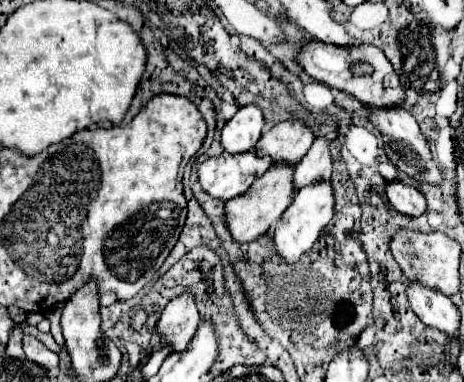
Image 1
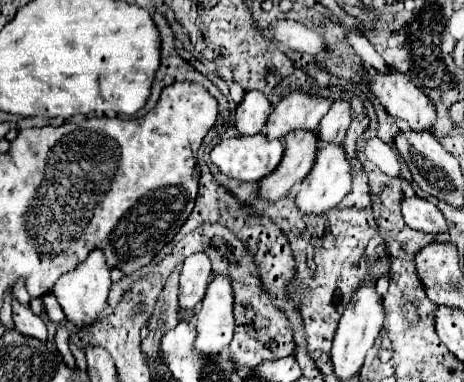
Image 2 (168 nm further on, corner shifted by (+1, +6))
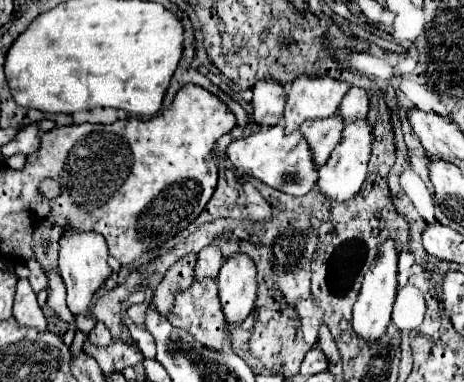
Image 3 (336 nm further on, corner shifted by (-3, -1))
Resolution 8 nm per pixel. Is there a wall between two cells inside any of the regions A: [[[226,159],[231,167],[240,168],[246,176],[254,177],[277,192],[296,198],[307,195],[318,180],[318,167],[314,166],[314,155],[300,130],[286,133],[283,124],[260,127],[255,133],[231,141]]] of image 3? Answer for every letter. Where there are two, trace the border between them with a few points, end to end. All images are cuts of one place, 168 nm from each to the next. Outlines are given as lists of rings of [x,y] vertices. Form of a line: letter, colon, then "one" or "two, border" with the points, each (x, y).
A: one

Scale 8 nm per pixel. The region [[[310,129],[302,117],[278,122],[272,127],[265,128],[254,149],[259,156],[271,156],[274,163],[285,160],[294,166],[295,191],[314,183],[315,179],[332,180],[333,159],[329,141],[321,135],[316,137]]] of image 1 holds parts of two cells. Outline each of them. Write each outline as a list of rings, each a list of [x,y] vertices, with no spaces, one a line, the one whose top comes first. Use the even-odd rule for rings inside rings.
[[[304,118],[287,119],[265,128],[254,151],[259,156],[271,156],[272,161],[285,160],[295,166],[308,152],[316,135],[304,123]]]
[[[321,135],[317,136],[311,148],[294,166],[295,191],[314,183],[315,179],[332,180],[333,159],[329,141]]]

